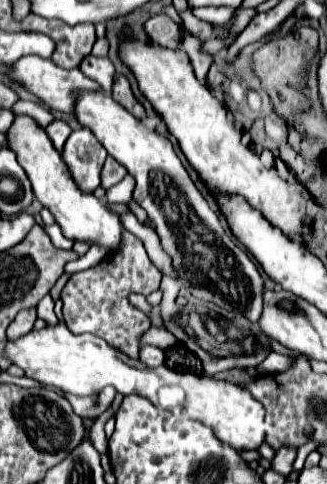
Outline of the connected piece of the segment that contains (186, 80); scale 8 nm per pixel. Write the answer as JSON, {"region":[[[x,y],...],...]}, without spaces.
{"region":[[[123,42],[119,52],[121,60],[133,70],[139,90],[167,122],[167,128],[177,138],[187,162],[199,172],[207,186],[213,188],[215,194],[243,196],[275,228],[281,228],[287,238],[305,242],[307,198],[293,182],[283,180],[275,166],[267,168],[251,144],[241,142],[243,132],[229,118],[229,110],[195,78],[187,54],[183,50],[167,50],[141,42]]]}

